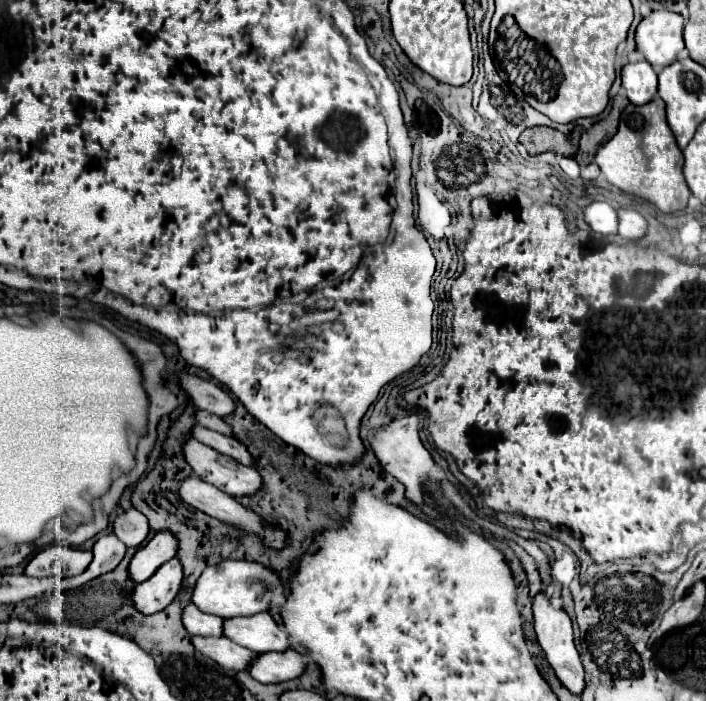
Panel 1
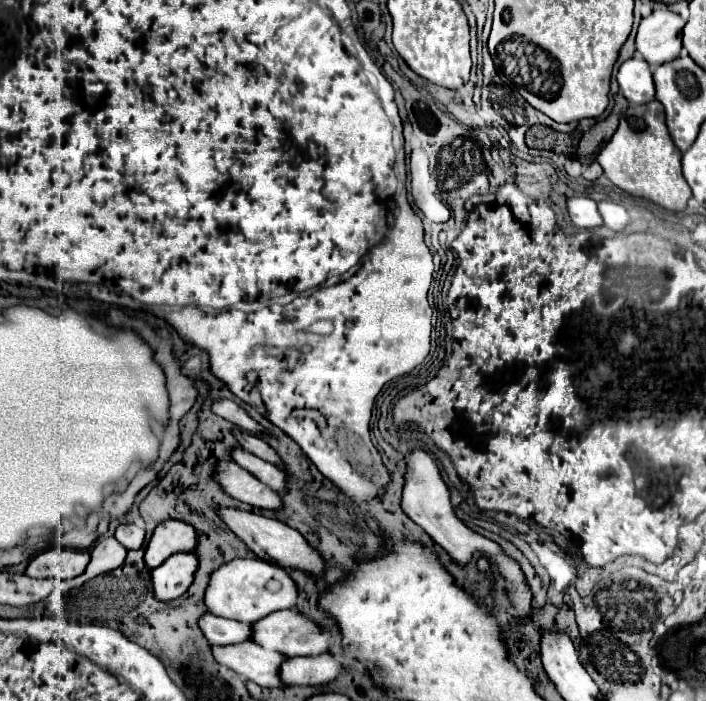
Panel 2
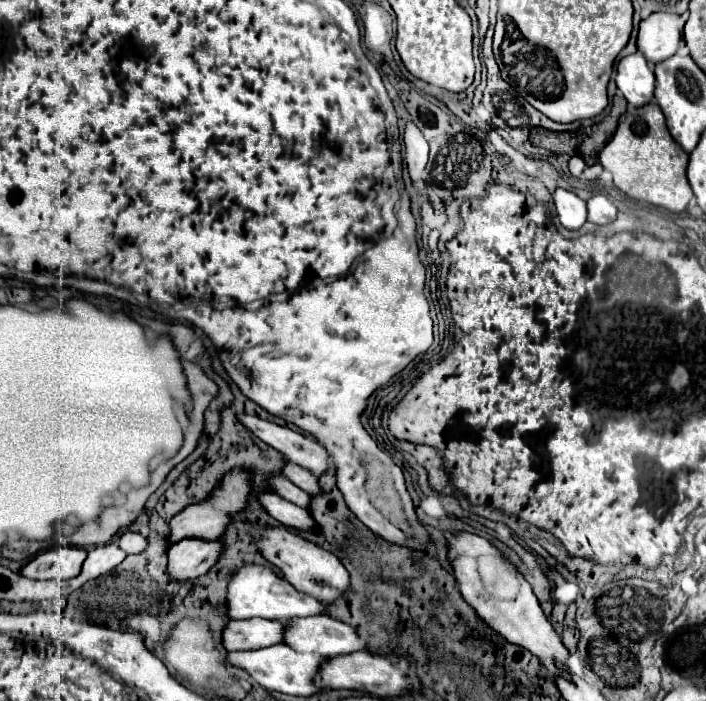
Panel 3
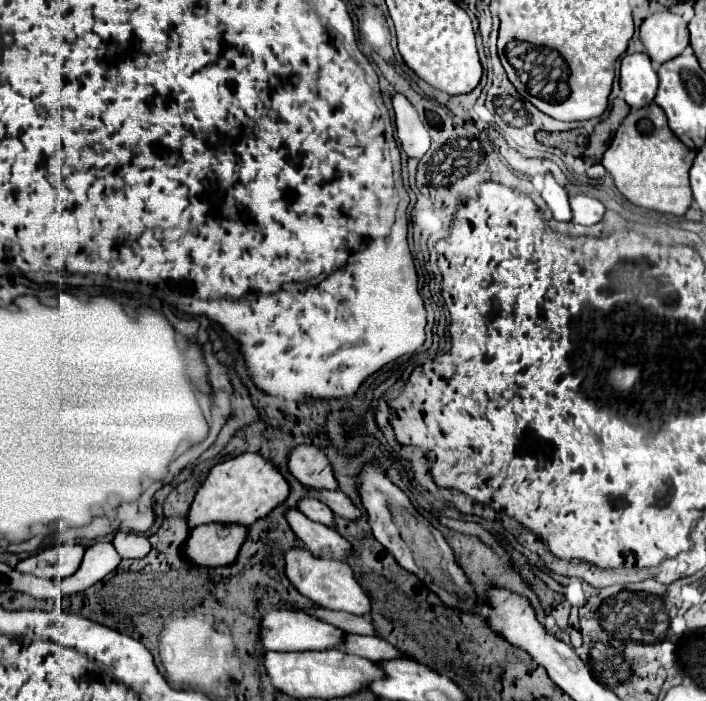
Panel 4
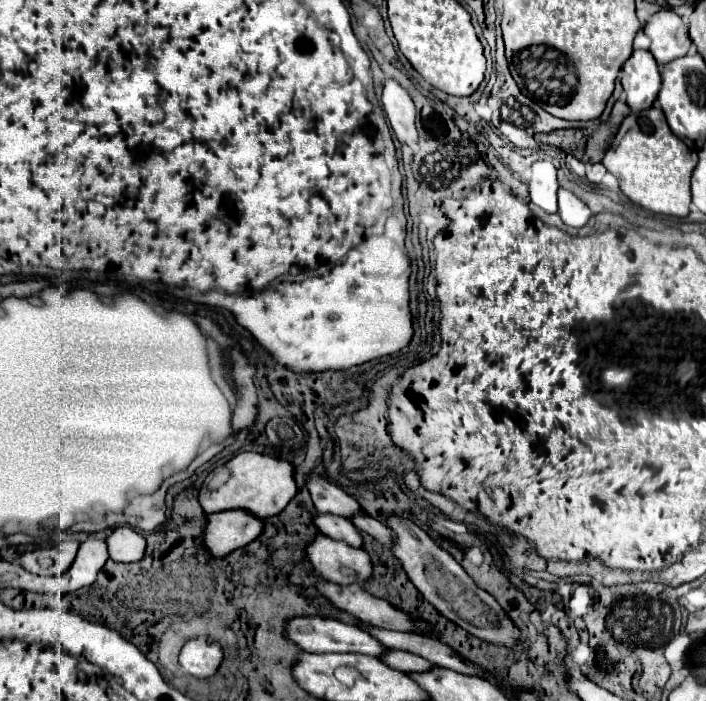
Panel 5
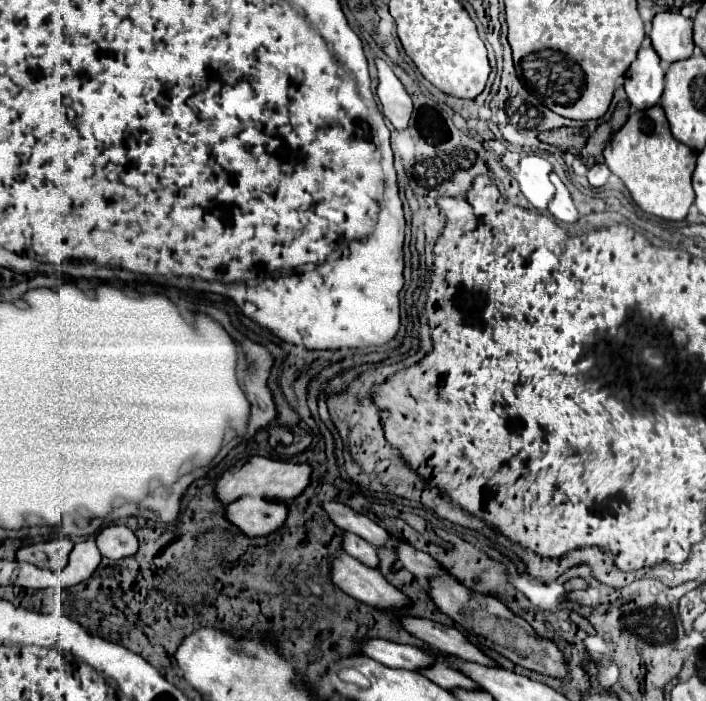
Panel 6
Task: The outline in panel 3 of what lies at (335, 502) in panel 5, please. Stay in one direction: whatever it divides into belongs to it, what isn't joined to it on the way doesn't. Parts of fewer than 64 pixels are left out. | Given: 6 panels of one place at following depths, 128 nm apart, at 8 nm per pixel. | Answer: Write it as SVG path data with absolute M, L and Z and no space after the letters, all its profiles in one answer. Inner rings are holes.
M238 414L236 416L242 426L246 426L254 436L258 436L268 446L282 452L282 456L294 464L300 464L302 468L308 468L312 474L320 476L328 468L328 454L326 450L316 444L314 440L302 436L300 432L294 432L286 426L278 426L268 420L260 420L256 416Z

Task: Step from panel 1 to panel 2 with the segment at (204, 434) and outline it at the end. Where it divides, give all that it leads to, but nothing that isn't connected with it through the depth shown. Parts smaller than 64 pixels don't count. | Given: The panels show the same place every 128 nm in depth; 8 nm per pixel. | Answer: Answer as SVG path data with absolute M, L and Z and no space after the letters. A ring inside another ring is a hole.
M244 448L230 450L230 458L236 464L240 464L242 468L246 468L248 472L252 472L258 480L262 480L264 484L274 488L276 492L284 492L286 490L286 478L284 478L284 472L278 466L274 466L270 462L264 462L262 458L246 452Z

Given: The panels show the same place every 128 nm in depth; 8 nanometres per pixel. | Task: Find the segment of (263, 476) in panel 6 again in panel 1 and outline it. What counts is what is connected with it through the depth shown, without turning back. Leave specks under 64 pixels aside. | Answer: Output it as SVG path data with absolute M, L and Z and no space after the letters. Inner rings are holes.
M164 530L158 532L146 546L138 548L138 552L130 560L130 578L134 582L144 582L148 580L162 564L166 564L170 558L176 556L178 550L178 540L174 538L172 532Z

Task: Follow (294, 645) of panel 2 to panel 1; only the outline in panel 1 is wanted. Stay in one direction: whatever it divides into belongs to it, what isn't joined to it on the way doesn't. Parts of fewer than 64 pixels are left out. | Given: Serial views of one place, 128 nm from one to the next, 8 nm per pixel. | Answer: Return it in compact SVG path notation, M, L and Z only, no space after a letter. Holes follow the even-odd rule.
M268 612L224 620L224 636L254 652L282 652L288 648L288 632Z

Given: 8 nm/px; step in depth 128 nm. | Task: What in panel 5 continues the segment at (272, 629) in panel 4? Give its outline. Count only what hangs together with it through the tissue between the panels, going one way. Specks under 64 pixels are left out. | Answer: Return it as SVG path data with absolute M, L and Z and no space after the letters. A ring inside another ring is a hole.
M300 616L292 618L290 624L284 628L286 640L292 640L292 644L300 646L304 652L360 652L378 658L384 652L384 646L372 638L368 632L362 632L356 626L348 626L340 620L326 618L326 616Z

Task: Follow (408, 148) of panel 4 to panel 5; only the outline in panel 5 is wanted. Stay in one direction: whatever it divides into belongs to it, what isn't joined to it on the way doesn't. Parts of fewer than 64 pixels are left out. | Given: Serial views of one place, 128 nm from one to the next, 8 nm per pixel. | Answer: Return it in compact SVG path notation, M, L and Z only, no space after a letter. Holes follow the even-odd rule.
M386 80L384 84L384 92L382 92L382 104L384 104L384 112L386 118L396 134L396 138L402 144L412 144L418 140L418 132L416 132L416 108L412 98L408 96L408 92L396 82L396 80Z

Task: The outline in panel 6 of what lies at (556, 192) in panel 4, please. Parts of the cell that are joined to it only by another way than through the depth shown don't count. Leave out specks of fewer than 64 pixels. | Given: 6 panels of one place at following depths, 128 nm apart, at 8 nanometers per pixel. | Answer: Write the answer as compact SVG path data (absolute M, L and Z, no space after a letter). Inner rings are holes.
M534 154L524 156L518 166L518 172L516 172L516 180L522 188L522 194L538 210L546 210L548 202L552 200L552 196L556 192L548 178L550 172L552 172L552 164Z

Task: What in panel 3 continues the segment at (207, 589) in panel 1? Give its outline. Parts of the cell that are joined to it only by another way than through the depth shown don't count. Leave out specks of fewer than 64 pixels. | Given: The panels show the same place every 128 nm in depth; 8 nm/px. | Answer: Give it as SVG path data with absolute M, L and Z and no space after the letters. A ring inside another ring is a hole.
M244 564L232 574L228 582L228 616L232 620L266 618L266 620L288 620L294 616L314 616L322 614L324 604L312 596L298 592L286 578L280 578L274 570L260 564Z

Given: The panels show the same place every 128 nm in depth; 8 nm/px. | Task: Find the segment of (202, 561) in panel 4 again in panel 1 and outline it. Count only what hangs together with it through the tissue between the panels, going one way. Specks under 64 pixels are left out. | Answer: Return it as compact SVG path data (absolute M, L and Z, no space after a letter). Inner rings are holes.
M178 558L168 560L152 578L142 584L136 584L132 594L132 604L142 614L154 614L164 610L174 596L178 594L182 584L182 564Z

